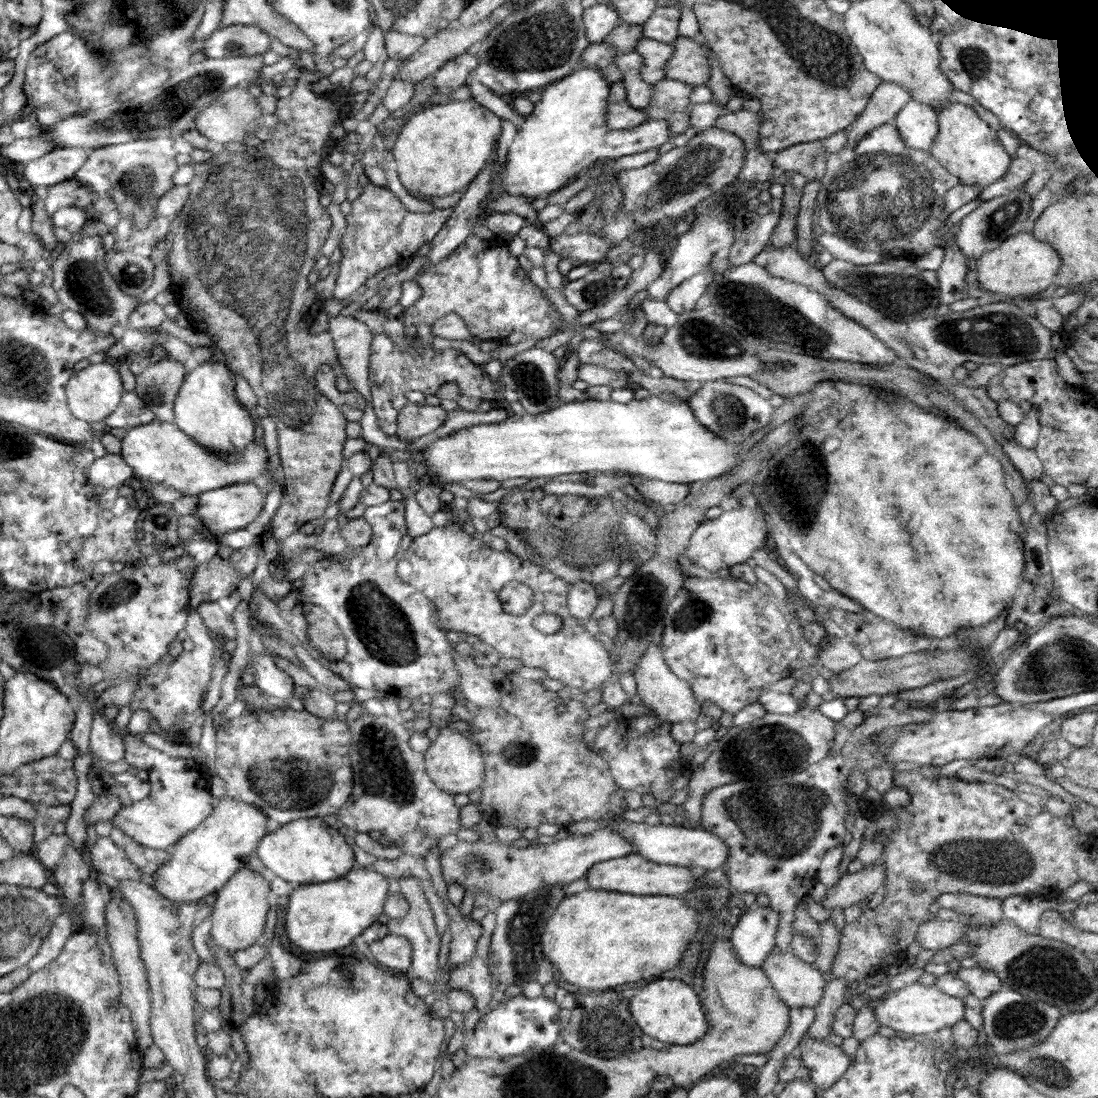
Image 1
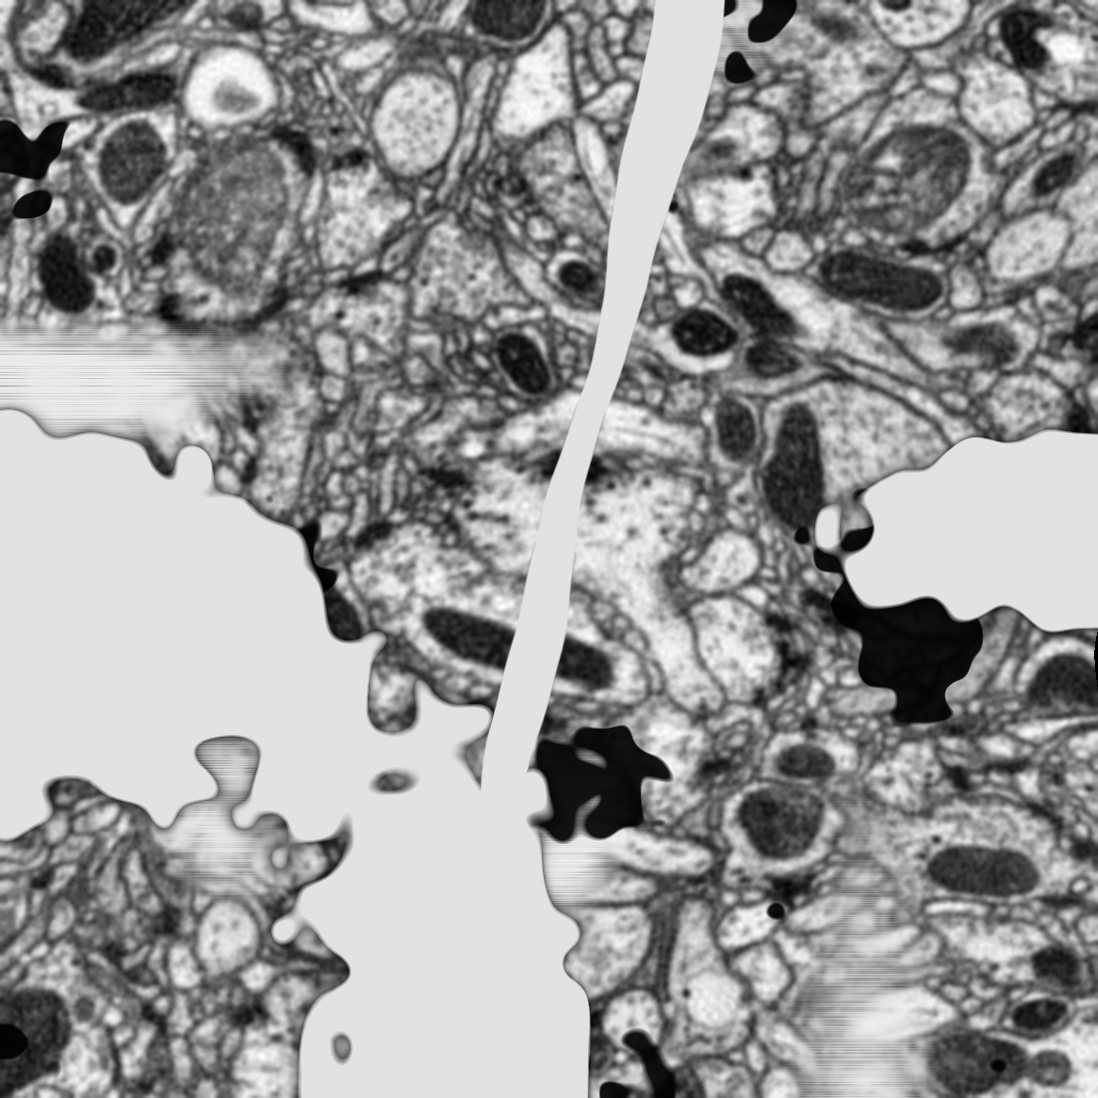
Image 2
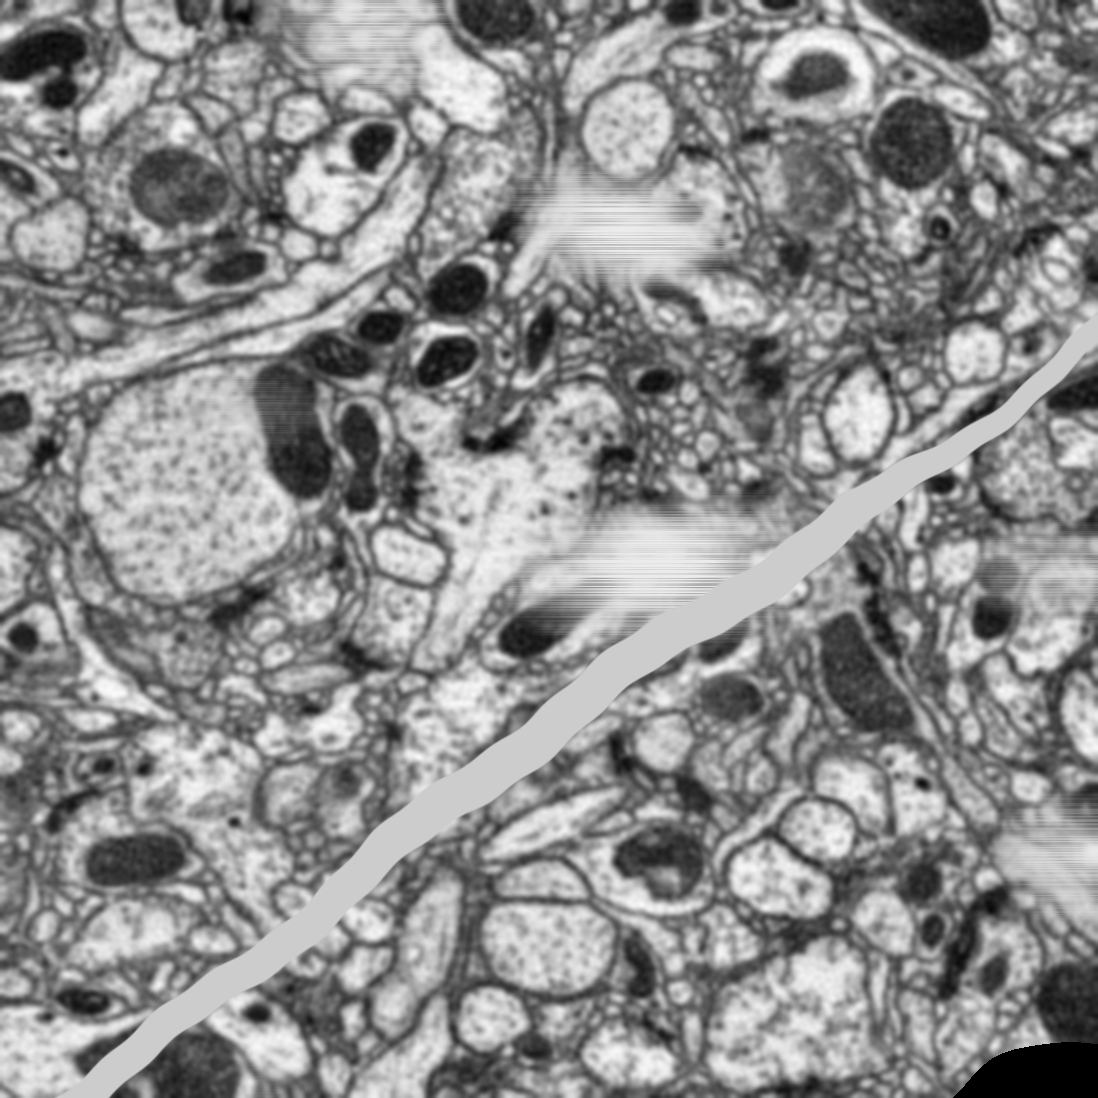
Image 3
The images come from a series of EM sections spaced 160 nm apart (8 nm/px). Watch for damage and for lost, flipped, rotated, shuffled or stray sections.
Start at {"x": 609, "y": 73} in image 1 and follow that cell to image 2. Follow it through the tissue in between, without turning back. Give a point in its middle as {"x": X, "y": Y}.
{"x": 579, "y": 24}

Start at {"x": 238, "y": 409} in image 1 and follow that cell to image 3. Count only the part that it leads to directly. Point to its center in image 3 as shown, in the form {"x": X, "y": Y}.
{"x": 859, "y": 415}

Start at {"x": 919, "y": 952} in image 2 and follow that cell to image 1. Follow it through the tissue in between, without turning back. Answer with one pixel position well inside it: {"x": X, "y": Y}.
{"x": 935, "y": 935}

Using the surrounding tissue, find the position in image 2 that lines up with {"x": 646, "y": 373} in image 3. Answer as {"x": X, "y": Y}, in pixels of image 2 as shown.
{"x": 408, "y": 397}

